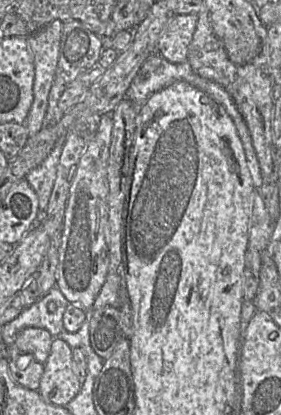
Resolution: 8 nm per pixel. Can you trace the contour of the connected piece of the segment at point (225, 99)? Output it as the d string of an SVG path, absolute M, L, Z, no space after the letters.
M158 52L151 54L142 64L141 68L139 69L136 76L133 78L127 92L125 98L131 100L136 106L142 106L145 102L149 99L151 95L154 93L170 86L171 84L177 81L185 81L188 84L198 88L199 90L206 93L209 97L213 100L221 104L229 116L234 121L236 126L238 135L242 141L245 155L246 155L246 162L249 169L249 172L252 177L253 185L255 188L260 188L263 184L263 176L261 174L260 166L258 163L258 159L252 145L252 139L246 122L244 121L241 113L239 112L234 100L231 96L225 91L223 87L219 84L203 78L197 75L191 68L190 64L187 62L184 63L171 63L167 61L164 57L162 57Z

